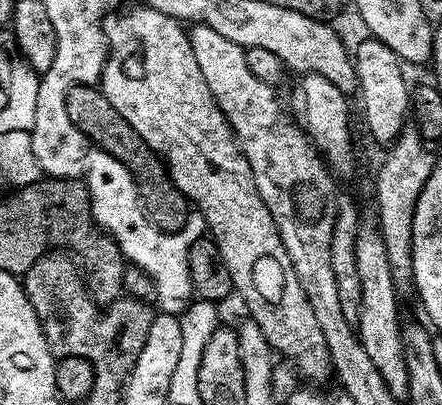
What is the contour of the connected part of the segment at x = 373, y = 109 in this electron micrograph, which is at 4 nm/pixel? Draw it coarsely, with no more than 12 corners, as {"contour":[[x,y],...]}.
{"contour":[[381,40],[354,48],[364,124],[390,146],[410,116],[402,61]]}

